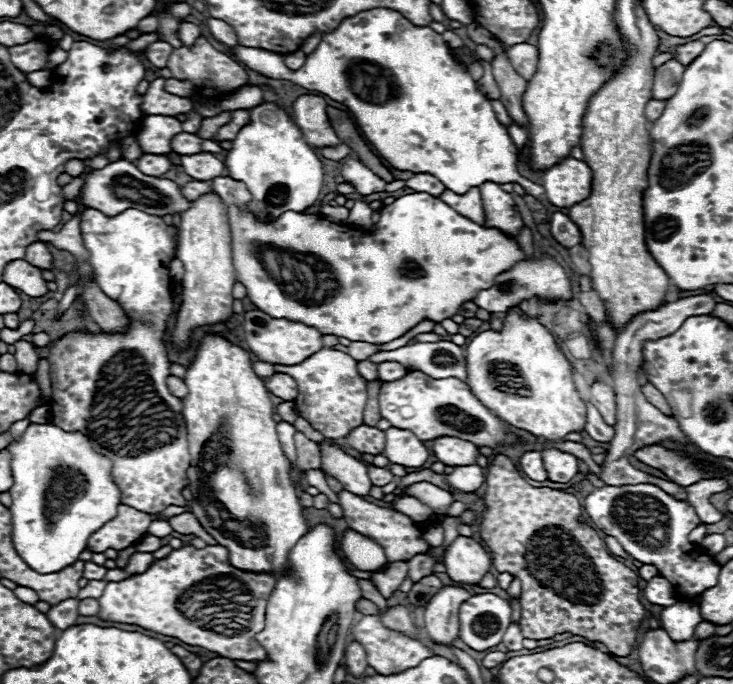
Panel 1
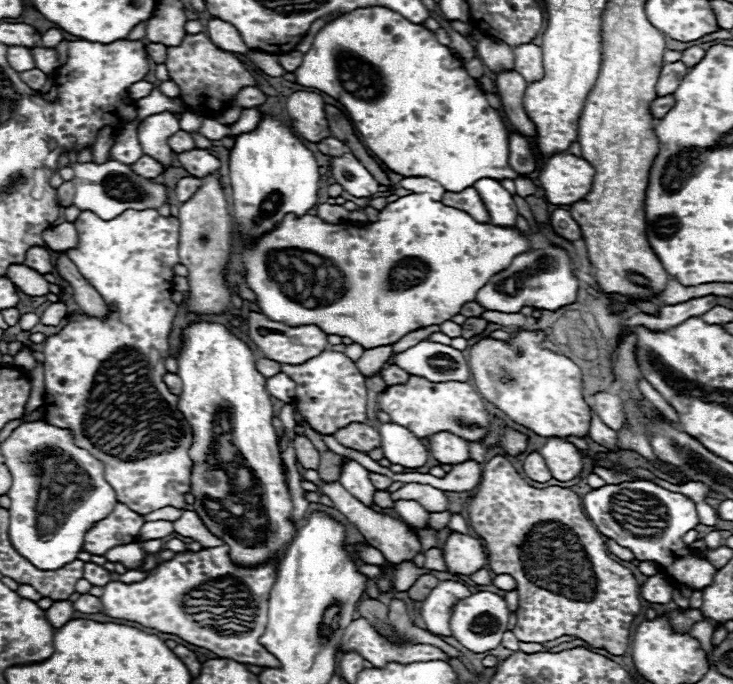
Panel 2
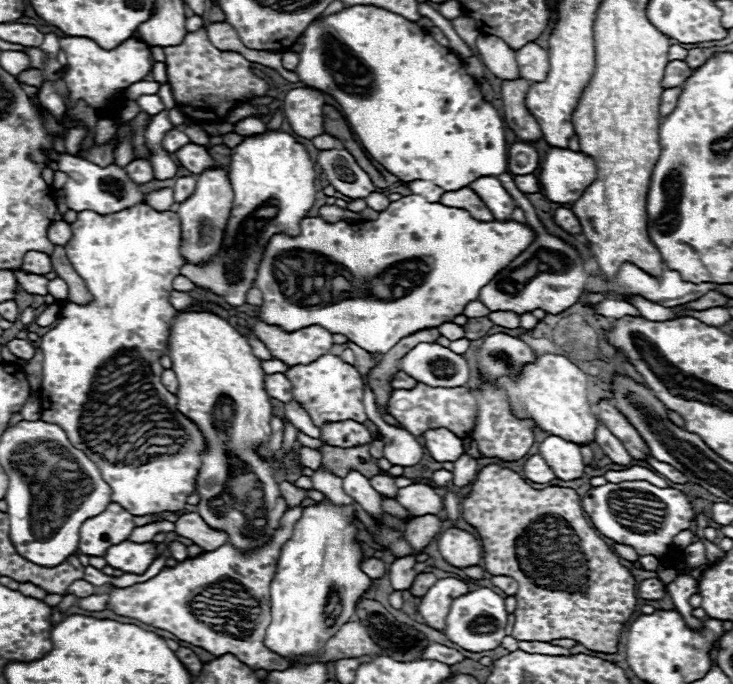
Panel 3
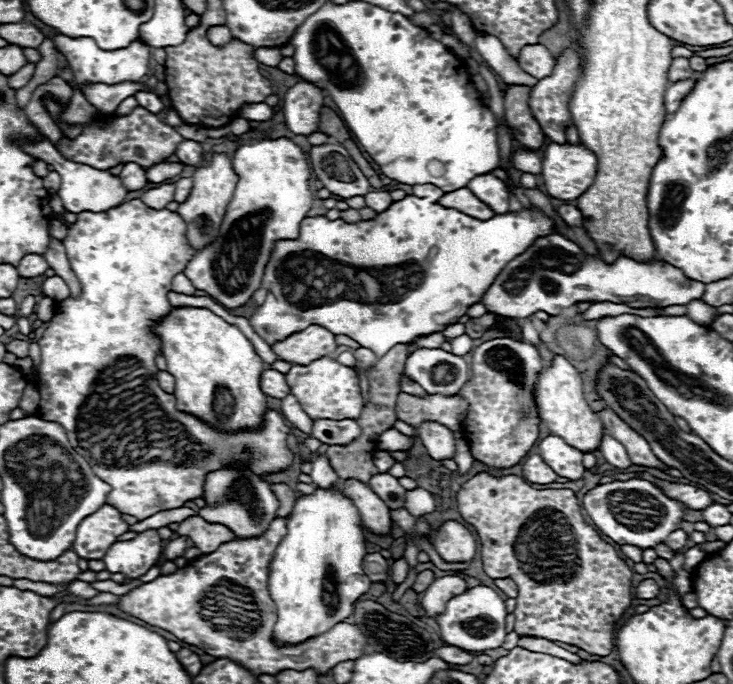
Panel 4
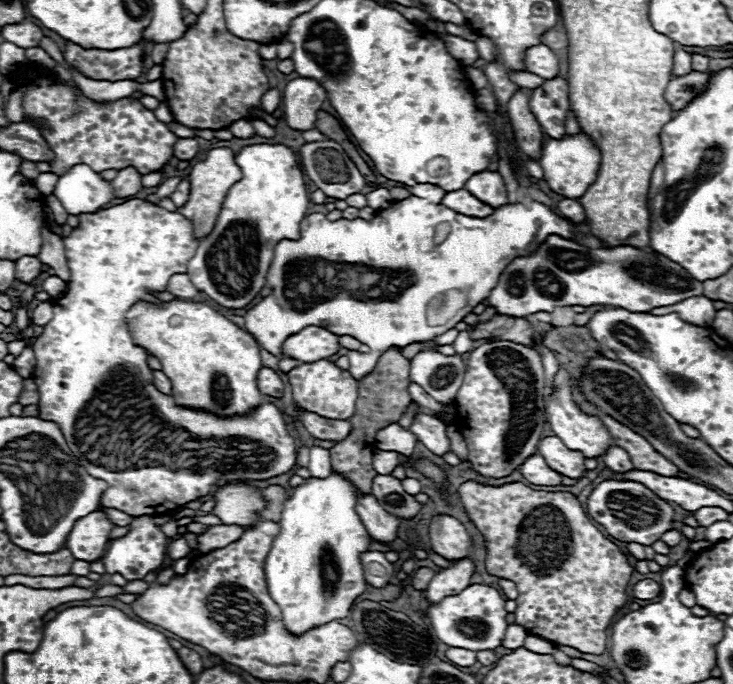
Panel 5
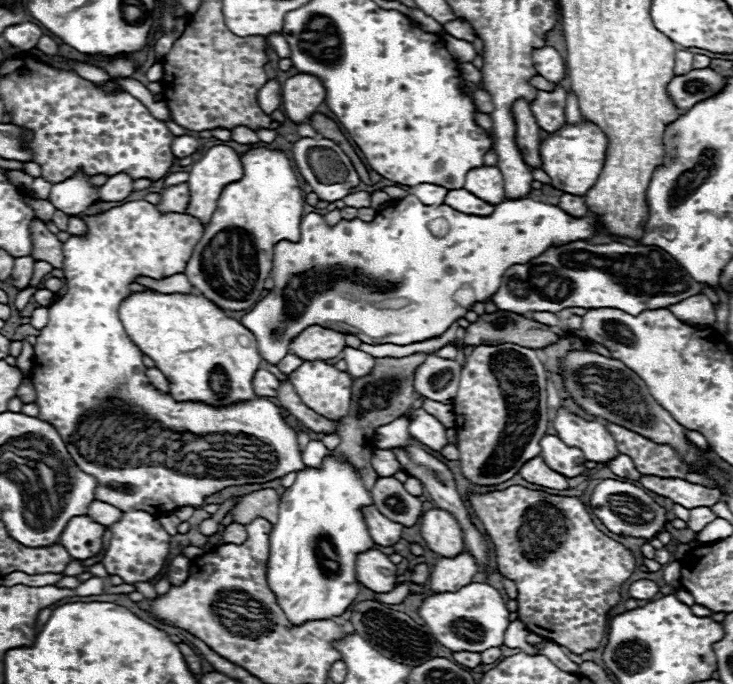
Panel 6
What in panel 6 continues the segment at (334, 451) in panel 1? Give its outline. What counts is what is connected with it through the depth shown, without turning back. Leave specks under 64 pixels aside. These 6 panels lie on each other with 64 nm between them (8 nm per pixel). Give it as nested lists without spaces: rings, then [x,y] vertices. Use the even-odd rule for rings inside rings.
[[[370,504],[370,506],[364,506],[362,508],[362,516],[366,520],[366,526],[368,526],[368,532],[372,536],[372,540],[380,546],[392,546],[400,540],[400,534],[402,534],[402,524],[398,522],[390,522],[384,514],[380,514],[380,510]]]

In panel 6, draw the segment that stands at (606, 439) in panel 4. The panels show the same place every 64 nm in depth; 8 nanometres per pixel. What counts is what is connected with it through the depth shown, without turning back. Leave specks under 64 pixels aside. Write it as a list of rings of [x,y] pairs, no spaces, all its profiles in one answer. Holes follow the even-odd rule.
[[[618,454],[616,458],[612,458],[608,462],[608,468],[616,474],[616,476],[622,476],[622,478],[630,478],[630,480],[638,480],[640,472],[636,470],[634,462],[626,456],[626,454]]]

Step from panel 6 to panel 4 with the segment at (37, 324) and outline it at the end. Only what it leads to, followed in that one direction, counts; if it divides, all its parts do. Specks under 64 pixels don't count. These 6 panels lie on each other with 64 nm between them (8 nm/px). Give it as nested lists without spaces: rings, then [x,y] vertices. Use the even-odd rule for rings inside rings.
[[[46,296],[42,298],[42,300],[39,302],[34,310],[34,312],[38,315],[38,319],[45,323],[49,322],[52,319],[52,317],[54,316],[53,311],[54,301]]]

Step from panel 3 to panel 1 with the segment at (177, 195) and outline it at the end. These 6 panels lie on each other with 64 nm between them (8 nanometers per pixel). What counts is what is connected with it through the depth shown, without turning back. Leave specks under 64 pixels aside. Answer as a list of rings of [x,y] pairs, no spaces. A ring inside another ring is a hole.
[[[192,180],[188,182],[186,186],[182,186],[182,194],[190,200],[194,198],[200,198],[202,194],[208,194],[210,192],[210,182],[200,182],[200,180]]]

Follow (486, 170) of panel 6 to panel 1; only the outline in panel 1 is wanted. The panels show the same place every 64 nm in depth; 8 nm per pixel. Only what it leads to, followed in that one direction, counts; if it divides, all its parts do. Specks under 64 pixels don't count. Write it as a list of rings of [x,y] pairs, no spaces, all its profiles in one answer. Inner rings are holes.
[[[486,182],[480,186],[482,202],[486,206],[486,222],[484,226],[498,228],[504,234],[510,234],[510,238],[516,238],[520,234],[520,228],[524,226],[514,200],[508,192],[504,192],[498,184]]]

